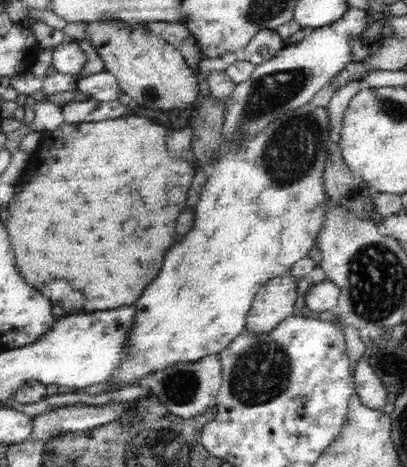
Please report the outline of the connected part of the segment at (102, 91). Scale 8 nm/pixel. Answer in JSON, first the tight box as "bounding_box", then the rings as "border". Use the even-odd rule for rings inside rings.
{"bounding_box":[77,70,122,102],"border":[[[104,70],[82,78],[77,82],[77,88],[88,95],[88,101],[95,102],[115,101],[122,93],[115,75]]]}

